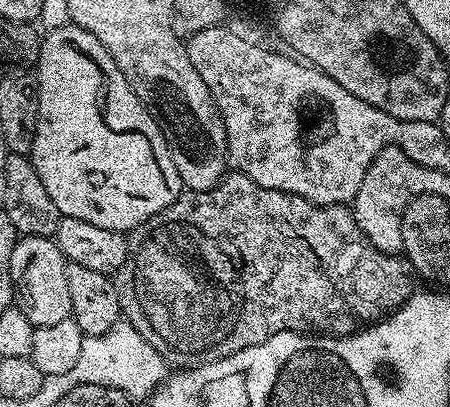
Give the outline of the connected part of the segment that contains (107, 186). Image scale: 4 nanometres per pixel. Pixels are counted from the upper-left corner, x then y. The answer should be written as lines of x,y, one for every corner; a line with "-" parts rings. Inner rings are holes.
74,24
46,31
39,44
37,81
39,84
39,111
37,112
37,124
33,136
33,148
29,157
37,168
37,176
41,176
41,184
45,184
45,192
49,192
49,200
53,200
53,204
57,204
62,217
85,220
89,224
97,224
97,228
130,232
136,230
141,224
145,224
145,220
157,216
162,210
169,208
169,204
173,204
178,200
180,194
184,193
183,181
181,176
177,176
177,168
173,164
173,156
169,152
161,128
141,104
137,95
131,91
131,86
125,80
121,68
117,68
113,56
109,56
109,52
101,44
101,40
97,40
97,36
85,32
81,27

